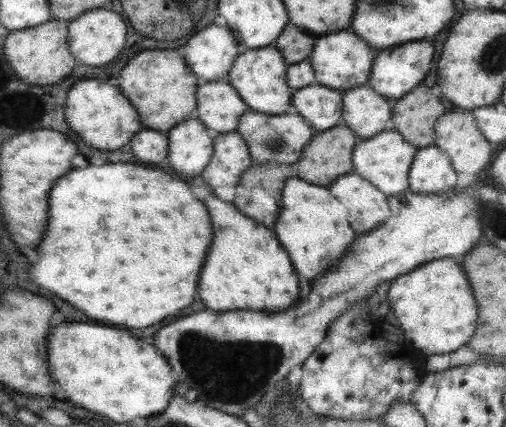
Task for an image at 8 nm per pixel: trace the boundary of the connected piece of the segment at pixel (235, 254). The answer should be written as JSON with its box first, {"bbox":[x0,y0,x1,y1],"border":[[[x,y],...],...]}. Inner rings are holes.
{"bbox":[198,195,300,313],"border":[[[210,195],[204,199],[210,215],[212,239],[198,275],[198,295],[212,311],[266,311],[278,313],[296,303],[300,297],[298,280],[286,251],[278,245],[262,224],[242,215],[231,203]]]}

